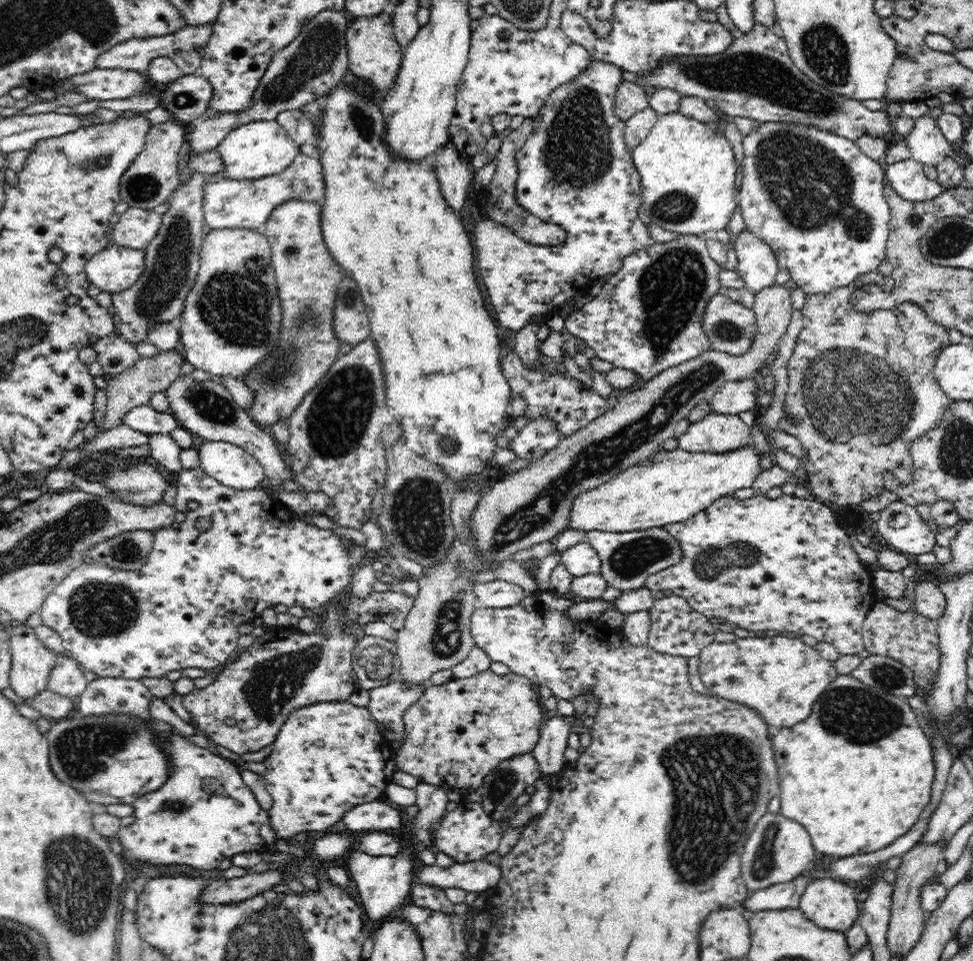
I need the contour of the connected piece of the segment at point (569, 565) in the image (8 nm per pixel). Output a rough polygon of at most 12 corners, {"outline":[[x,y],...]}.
{"outline":[[586,540],[561,554],[575,577],[601,574],[597,550]]}

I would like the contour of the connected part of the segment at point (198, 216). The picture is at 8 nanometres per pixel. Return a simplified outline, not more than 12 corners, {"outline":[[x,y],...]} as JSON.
{"outline":[[194,170],[172,192],[115,330],[136,346],[177,323],[200,268],[203,196]]}

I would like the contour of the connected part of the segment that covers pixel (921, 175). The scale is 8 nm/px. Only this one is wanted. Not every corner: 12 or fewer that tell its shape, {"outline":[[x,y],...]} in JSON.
{"outline":[[912,158],[885,166],[887,184],[906,200],[950,189]]}

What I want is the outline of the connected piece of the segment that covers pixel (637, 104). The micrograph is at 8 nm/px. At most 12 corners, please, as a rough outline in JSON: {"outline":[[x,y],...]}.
{"outline":[[622,81],[615,96],[615,113],[627,121],[648,107],[649,90]]}

